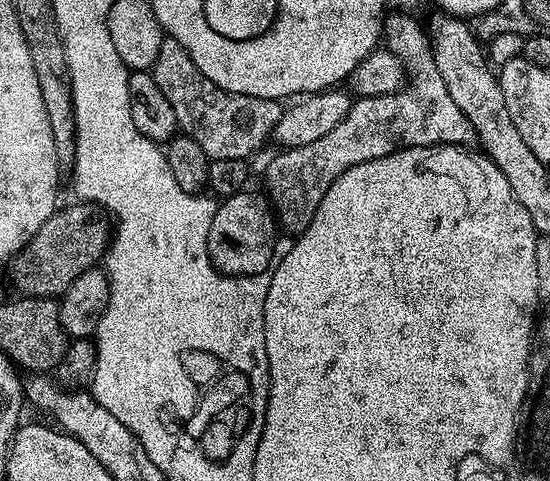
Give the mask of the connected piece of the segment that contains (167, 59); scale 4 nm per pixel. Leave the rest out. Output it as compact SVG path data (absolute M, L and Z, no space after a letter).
M170 38L164 39L153 75L169 98L182 131L190 134L212 161L251 158L267 139L272 139L285 111L284 105L278 100L258 100L252 96L233 94L209 82L203 71L192 62L191 55Z

